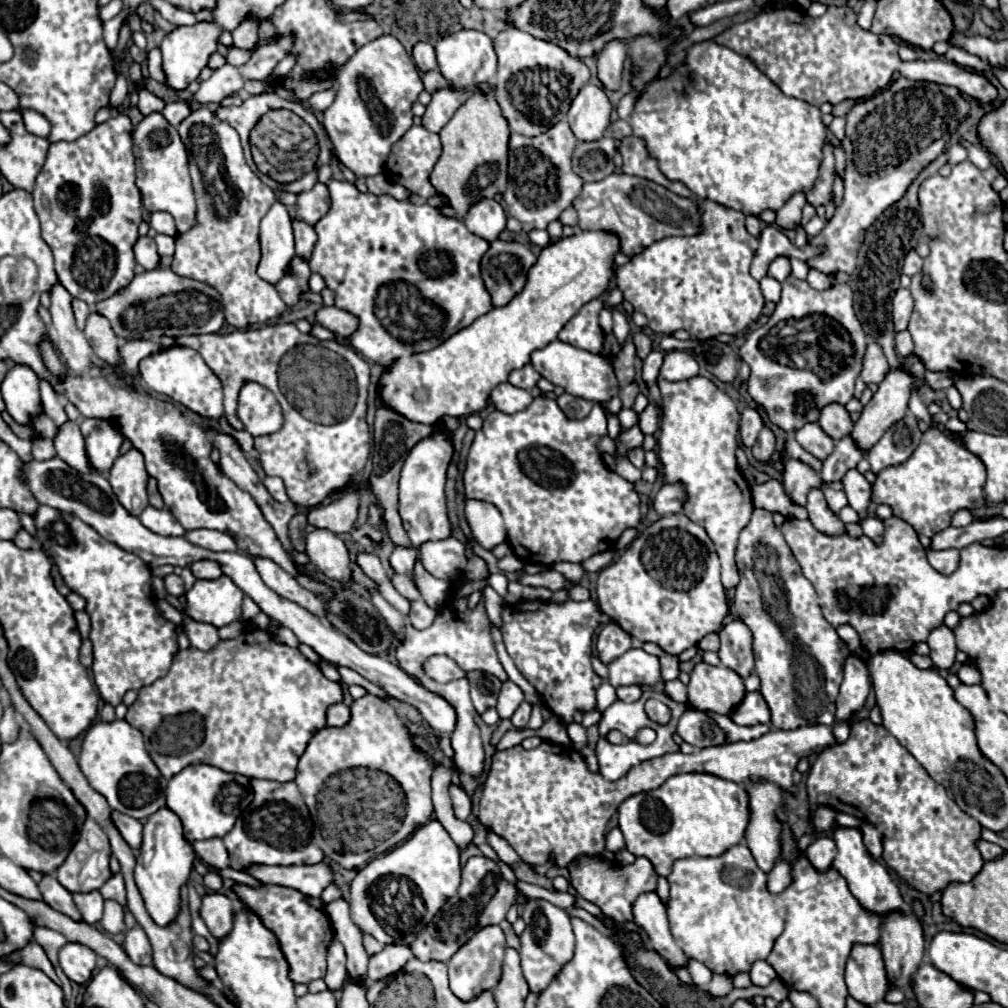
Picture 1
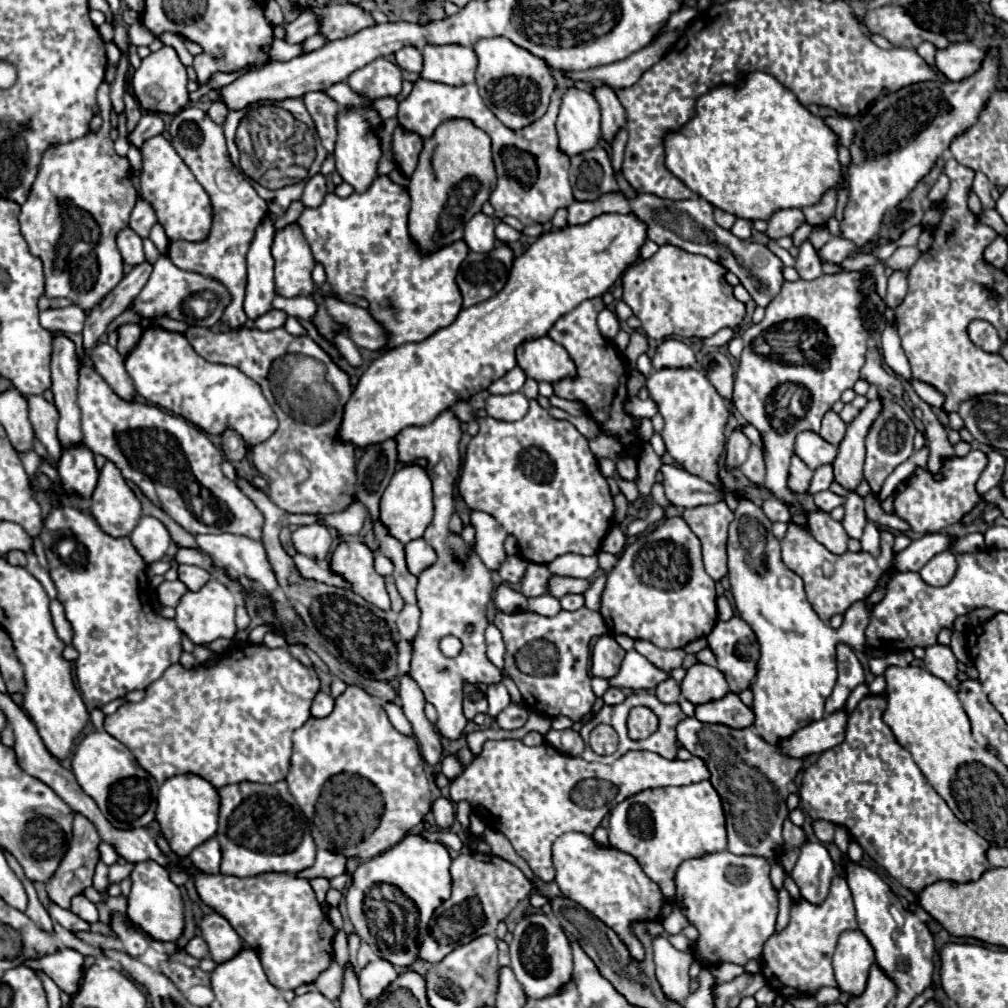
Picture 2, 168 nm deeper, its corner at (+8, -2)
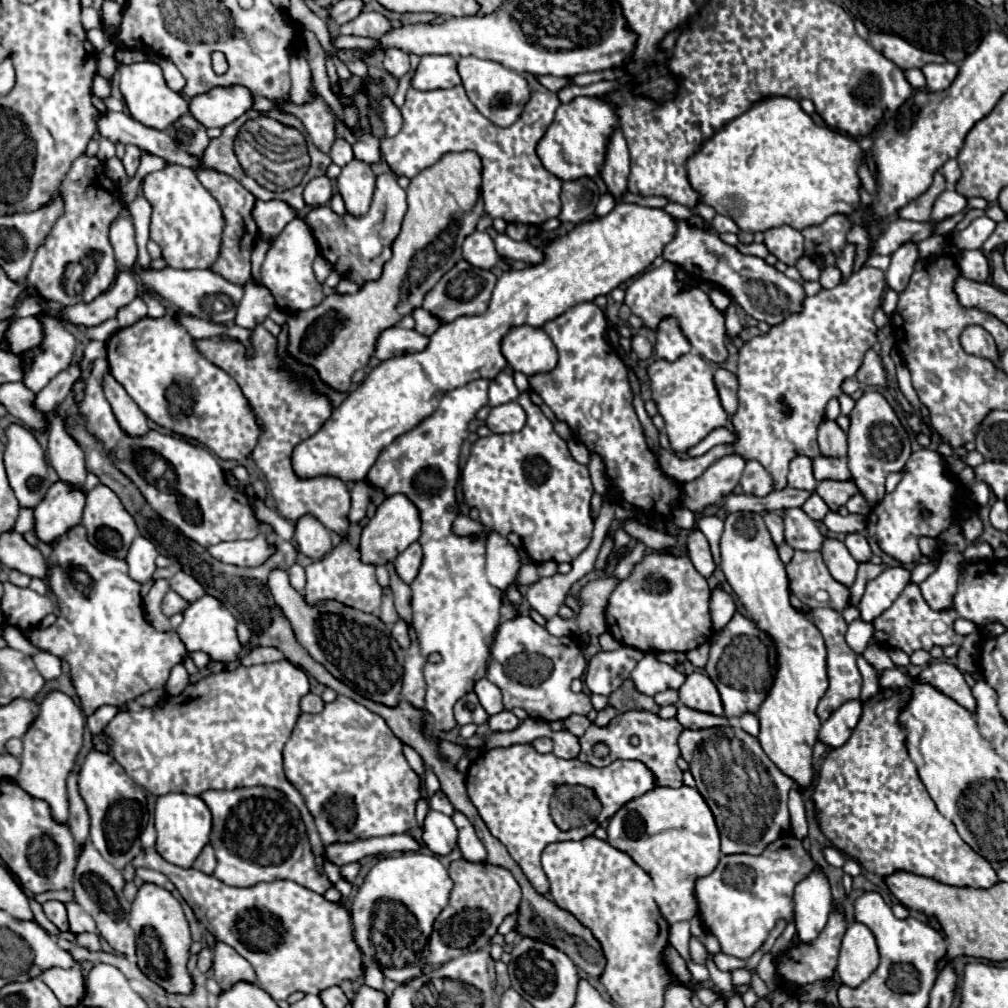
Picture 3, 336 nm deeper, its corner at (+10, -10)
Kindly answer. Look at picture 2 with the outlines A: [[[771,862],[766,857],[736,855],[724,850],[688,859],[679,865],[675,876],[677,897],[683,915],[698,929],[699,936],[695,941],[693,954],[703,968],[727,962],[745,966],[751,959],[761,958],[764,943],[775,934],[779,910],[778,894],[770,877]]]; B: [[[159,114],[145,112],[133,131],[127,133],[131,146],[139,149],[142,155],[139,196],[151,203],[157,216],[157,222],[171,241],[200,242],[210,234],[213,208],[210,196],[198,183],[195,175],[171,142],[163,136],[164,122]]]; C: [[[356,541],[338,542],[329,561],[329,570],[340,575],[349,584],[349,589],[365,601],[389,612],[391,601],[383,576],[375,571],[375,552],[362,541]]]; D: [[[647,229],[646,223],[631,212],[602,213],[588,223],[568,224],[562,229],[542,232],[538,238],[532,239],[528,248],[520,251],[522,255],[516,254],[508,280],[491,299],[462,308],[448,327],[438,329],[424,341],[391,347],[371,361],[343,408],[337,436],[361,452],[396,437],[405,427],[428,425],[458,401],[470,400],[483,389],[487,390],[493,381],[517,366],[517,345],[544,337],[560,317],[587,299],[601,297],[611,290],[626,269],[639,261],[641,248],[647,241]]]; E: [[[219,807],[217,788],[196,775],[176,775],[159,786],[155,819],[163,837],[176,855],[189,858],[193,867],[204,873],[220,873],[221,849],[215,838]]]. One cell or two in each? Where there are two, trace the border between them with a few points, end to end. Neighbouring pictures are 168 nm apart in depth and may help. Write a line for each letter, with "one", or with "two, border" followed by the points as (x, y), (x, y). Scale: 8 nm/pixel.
A: one
B: two, border (161, 134), (151, 136), (139, 150)
C: one
D: one
E: two, border (214, 837), (211, 836), (199, 844), (189, 854), (189, 857)

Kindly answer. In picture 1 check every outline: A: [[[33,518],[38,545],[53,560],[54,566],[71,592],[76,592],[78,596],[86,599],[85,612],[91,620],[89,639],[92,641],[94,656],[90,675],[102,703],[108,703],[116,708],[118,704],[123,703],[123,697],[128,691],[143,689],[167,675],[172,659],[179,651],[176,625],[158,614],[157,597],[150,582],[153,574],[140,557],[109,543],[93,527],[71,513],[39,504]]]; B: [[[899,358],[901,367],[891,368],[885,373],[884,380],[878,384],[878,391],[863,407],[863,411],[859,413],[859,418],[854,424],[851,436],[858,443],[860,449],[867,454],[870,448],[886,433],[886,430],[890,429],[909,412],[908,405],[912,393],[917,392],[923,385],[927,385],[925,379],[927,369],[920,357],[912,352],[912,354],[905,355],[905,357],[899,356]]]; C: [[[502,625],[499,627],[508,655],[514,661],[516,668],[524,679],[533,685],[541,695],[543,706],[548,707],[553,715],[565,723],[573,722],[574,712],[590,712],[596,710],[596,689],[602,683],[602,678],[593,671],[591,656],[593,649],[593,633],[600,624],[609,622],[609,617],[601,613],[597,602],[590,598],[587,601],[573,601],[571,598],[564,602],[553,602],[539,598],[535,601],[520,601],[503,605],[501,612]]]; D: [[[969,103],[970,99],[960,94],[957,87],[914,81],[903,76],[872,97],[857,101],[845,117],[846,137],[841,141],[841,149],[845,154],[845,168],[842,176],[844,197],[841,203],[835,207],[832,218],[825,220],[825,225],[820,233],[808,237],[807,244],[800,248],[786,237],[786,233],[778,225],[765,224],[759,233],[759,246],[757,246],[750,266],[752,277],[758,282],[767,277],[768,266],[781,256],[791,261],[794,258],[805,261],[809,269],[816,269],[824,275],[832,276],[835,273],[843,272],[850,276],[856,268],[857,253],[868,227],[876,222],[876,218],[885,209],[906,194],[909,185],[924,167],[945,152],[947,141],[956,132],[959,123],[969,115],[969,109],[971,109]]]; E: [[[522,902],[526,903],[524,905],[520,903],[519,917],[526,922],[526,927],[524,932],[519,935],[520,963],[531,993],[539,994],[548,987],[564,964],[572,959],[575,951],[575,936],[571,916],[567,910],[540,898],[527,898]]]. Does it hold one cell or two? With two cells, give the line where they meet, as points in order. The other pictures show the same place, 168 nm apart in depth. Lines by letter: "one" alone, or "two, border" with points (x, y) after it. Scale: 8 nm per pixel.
A: one
B: one
C: one
D: two, border (807, 244), (818, 247), (820, 252), (805, 261)
E: one

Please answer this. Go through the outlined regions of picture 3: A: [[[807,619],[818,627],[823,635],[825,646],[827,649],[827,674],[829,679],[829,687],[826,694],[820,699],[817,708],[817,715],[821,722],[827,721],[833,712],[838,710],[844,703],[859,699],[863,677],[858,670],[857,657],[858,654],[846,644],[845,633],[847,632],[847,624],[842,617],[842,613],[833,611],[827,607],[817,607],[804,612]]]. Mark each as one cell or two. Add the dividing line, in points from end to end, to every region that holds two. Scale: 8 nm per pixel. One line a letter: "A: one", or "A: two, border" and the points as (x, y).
A: one

